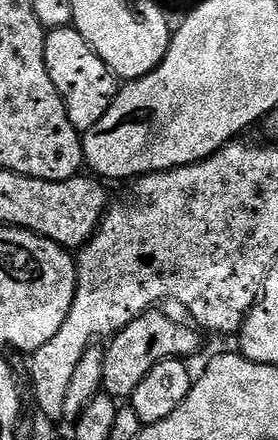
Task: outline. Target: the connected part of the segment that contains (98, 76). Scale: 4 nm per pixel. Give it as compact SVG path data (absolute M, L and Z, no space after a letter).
M72 26L46 31L43 58L47 62L47 74L51 74L51 82L55 82L55 90L59 90L59 98L65 104L67 118L71 118L71 126L75 126L78 134L91 130L115 102L119 91L116 74L87 46L87 38Z

